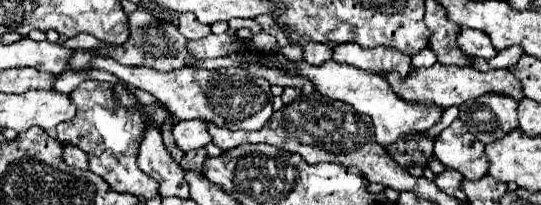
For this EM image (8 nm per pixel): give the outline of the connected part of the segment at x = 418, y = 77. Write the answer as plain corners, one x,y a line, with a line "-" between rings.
436,62
430,68
414,68
406,78
402,78
398,72
382,72
382,78
386,78
390,82
390,86
394,88
396,94
400,94
404,100
418,100
418,102
436,102
438,106
450,108
450,106
460,106
464,100
472,100
478,98
482,94
488,92
500,92
506,96
512,96
514,100
524,98
524,94
520,94
520,82
516,82
516,78
512,78
512,74
508,74
506,70
488,70
488,72
478,72
472,66
444,66
440,62

